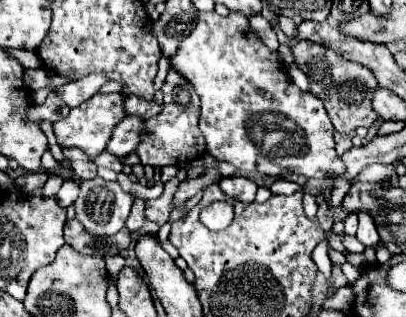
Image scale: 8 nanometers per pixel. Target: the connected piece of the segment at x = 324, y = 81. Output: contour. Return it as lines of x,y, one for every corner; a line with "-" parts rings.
272,26
272,28
276,32
279,43
288,44
292,48
294,64
308,76
308,82
310,82
308,90
324,102
324,108
338,134
346,136
346,134
354,132
358,126
370,128
374,124
378,114
372,108
372,94
378,88
378,82
366,66
350,62
322,44
316,44
310,40
288,38
279,26

